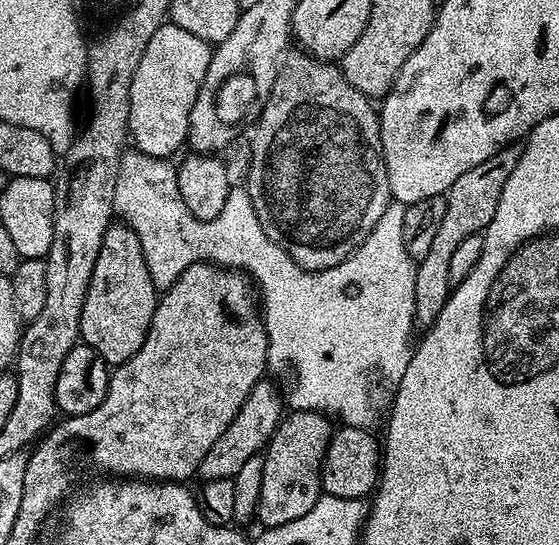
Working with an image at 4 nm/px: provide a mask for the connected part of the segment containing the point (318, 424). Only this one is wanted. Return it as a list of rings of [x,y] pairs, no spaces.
[[[297,409],[281,420],[262,453],[262,495],[255,515],[261,526],[273,529],[294,523],[294,519],[302,519],[318,503],[322,496],[320,468],[333,432],[333,422],[323,413]]]

